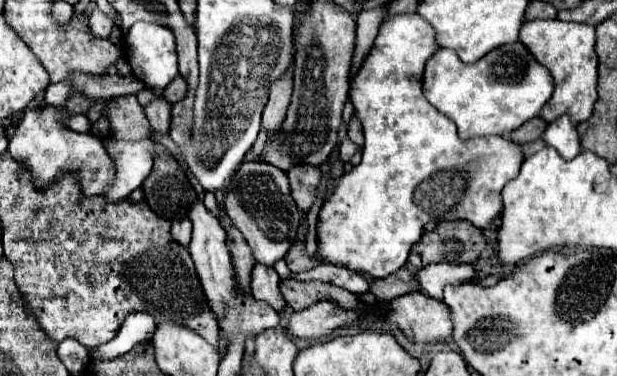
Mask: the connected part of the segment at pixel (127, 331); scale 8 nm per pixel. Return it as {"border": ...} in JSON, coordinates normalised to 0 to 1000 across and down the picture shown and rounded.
{"border":[[[216,832],[203,848],[203,864],[193,875],[186,902],[147,934],[160,955],[183,955],[190,944],[209,939],[222,912],[241,907],[248,886],[251,886],[251,854],[235,832]]]}

